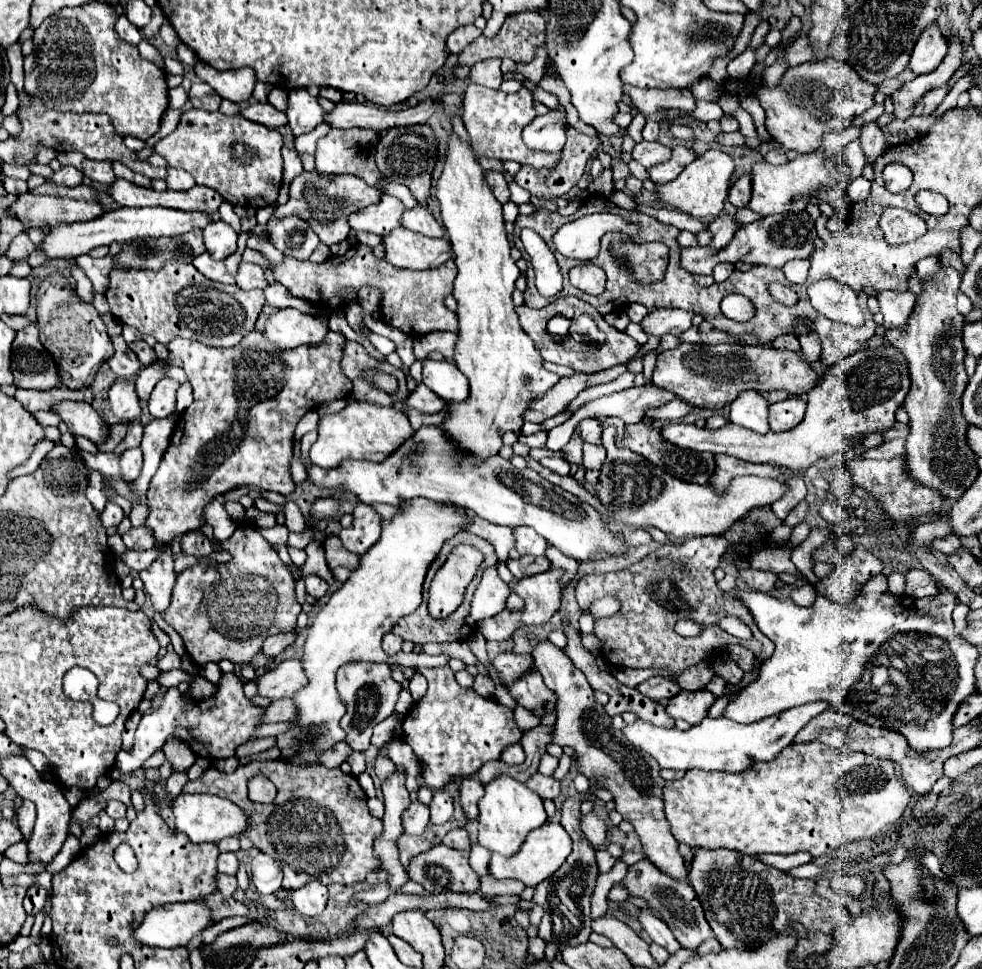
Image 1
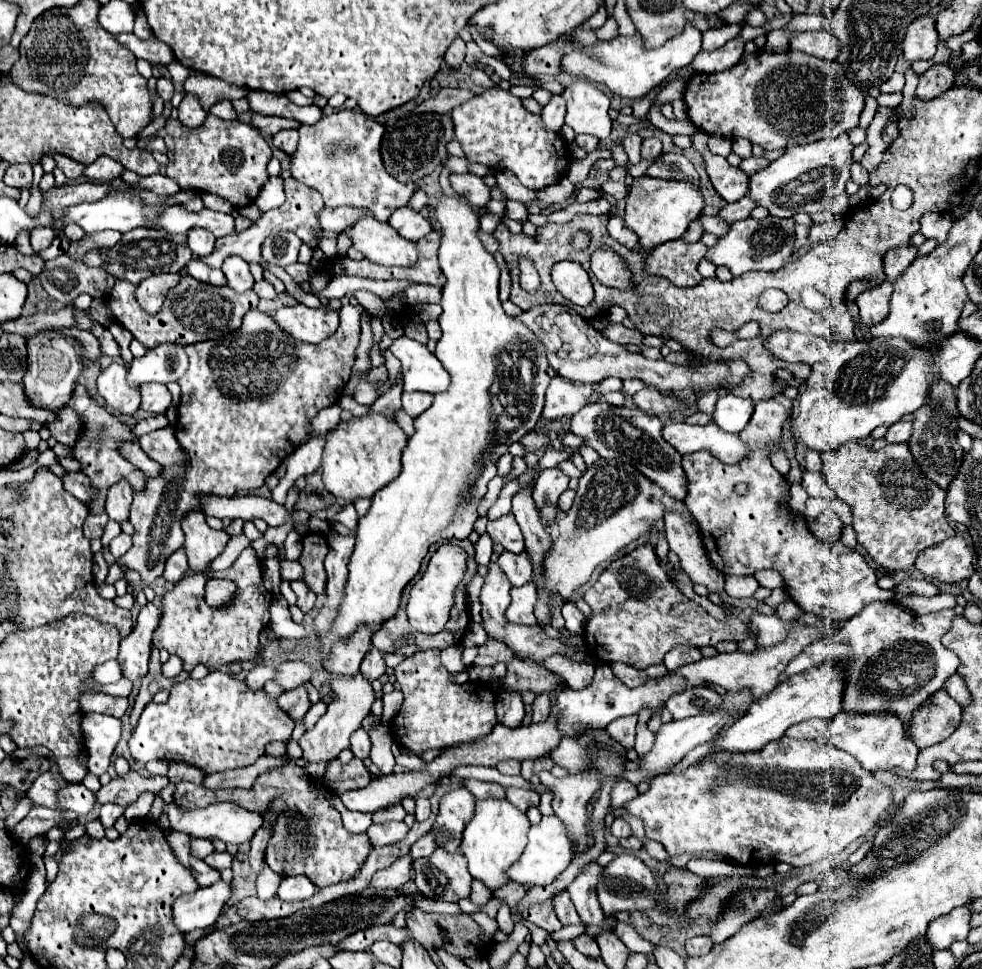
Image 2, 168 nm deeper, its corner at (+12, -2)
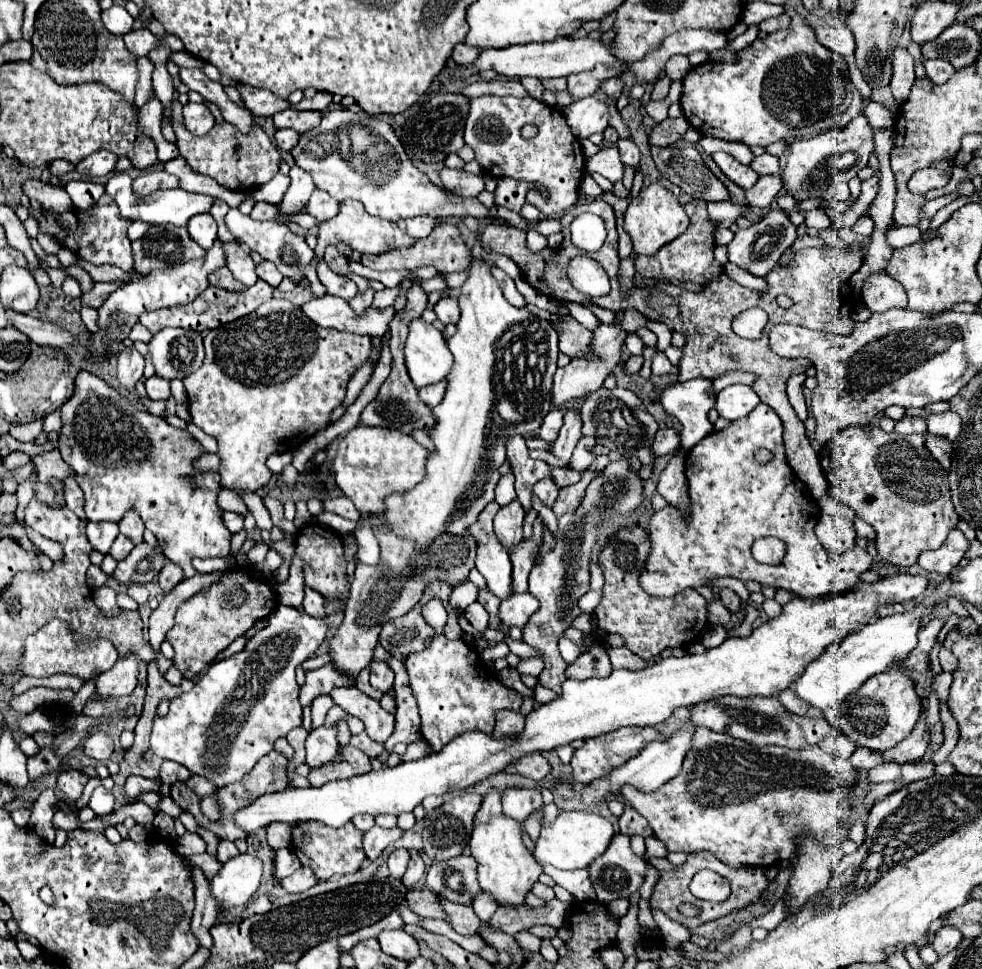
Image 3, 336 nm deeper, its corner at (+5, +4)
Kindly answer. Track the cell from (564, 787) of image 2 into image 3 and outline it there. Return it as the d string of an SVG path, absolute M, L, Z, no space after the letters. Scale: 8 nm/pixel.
M621 727L617 731L599 735L599 737L589 737L585 739L585 745L575 749L573 759L571 759L571 769L573 769L573 783L587 785L593 779L605 777L613 767L619 767L621 763L627 763L631 757L639 755L649 743L653 741L665 741L665 733L657 731L653 727Z

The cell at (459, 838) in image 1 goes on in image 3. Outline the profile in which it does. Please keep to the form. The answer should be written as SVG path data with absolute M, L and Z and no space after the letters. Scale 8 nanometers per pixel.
M411 851L411 853L413 855L411 855L411 861L407 865L407 871L401 877L401 881L403 881L405 887L413 887L423 877L423 873L425 873L425 865L423 865L423 859L421 859L419 851Z

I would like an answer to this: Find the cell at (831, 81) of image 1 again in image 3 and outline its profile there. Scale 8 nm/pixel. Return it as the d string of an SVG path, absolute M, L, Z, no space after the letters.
M787 7L785 13L791 17L791 25L787 29L771 33L765 41L755 39L749 47L737 53L737 59L733 63L707 61L691 67L683 77L681 109L691 127L701 135L765 147L775 141L793 143L819 135L821 131L845 127L853 117L861 113L863 99L849 79L845 59L823 47L817 41L809 21L793 7Z

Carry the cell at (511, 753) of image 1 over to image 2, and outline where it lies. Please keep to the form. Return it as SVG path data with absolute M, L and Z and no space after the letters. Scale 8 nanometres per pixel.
M514 759L500 761L496 769L498 769L500 773L504 773L504 775L520 775L520 763L518 763L518 761L514 761Z

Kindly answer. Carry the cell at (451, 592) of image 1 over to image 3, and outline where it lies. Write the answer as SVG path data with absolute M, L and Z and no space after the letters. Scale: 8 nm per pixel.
M431 599L422 607L422 615L435 630L435 637L421 653L409 655L405 659L405 667L411 689L419 703L423 739L435 751L441 751L449 741L467 731L491 733L495 723L495 711L519 711L523 695L499 683L495 673L483 663L477 649L469 647L465 641L449 641L443 635L448 614L437 599Z

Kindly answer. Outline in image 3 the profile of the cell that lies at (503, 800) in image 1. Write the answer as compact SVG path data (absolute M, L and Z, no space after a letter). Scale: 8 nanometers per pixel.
M505 815L493 817L489 823L477 823L471 835L471 855L479 863L479 887L489 893L499 905L523 905L527 893L541 875L541 865L521 841L523 825Z

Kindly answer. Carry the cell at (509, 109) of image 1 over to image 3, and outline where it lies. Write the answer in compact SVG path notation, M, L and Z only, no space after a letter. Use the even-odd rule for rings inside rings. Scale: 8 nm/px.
M477 97L471 99L471 111L465 123L465 143L475 151L475 161L481 165L483 173L499 179L499 177L511 177L517 181L527 181L527 183L543 183L549 189L549 201L543 201L537 189L527 193L527 203L537 207L541 217L553 217L559 213L565 213L569 207L577 203L577 187L581 183L581 177L585 173L585 155L583 147L577 141L577 137L569 131L569 125L565 123L561 111L555 107L545 105L543 101L537 99L517 99L517 97ZM533 123L539 127L537 137L533 139L523 139L521 137L521 127Z

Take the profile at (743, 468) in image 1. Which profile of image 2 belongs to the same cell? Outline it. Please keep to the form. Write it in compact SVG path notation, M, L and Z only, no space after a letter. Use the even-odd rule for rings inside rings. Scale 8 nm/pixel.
M776 399L758 401L754 415L750 419L750 425L746 425L746 429L742 429L742 433L740 433L740 437L744 441L750 441L752 453L746 461L740 461L738 465L720 463L716 457L712 457L710 453L702 453L702 451L684 455L682 465L684 465L684 473L688 477L688 495L686 495L684 503L690 509L690 513L694 513L698 527L700 527L700 535L704 539L706 553L708 553L712 565L720 573L724 573L724 575L754 575L754 571L758 571L758 569L776 569L786 581L788 595L804 611L822 615L828 621L846 621L846 619L854 617L860 609L864 609L868 603L880 601L880 599L888 601L894 597L894 593L882 591L876 585L878 577L876 577L874 569L866 563L866 559L856 549L850 549L846 545L824 543L822 539L814 537L808 531L806 521L798 513L794 513L790 507L780 507L780 501L788 499L788 487L786 487L786 479L774 469L768 459L766 445L780 439L782 425L788 417L790 417L790 411ZM740 481L748 483L746 497L738 497L732 491L734 485Z

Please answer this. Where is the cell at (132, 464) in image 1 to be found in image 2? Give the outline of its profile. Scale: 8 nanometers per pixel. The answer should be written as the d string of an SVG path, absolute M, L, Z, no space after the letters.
M120 479L118 483L114 483L108 489L108 497L106 497L106 513L110 519L114 521L124 521L128 519L128 511L130 511L130 503L132 503L132 487L128 483L128 479Z

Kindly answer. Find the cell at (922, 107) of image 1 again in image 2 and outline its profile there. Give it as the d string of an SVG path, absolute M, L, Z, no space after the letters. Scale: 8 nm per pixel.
M934 65L920 75L916 97L920 101L930 101L946 93L952 85L954 85L954 71L950 71L948 65Z

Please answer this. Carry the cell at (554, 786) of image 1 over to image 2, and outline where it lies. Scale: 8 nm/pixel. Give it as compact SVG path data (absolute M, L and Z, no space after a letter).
M508 787L508 789L506 789L506 799L508 799L512 805L516 805L518 809L522 809L522 811L526 811L528 807L540 803L540 795L538 795L536 791L518 789L518 787Z

